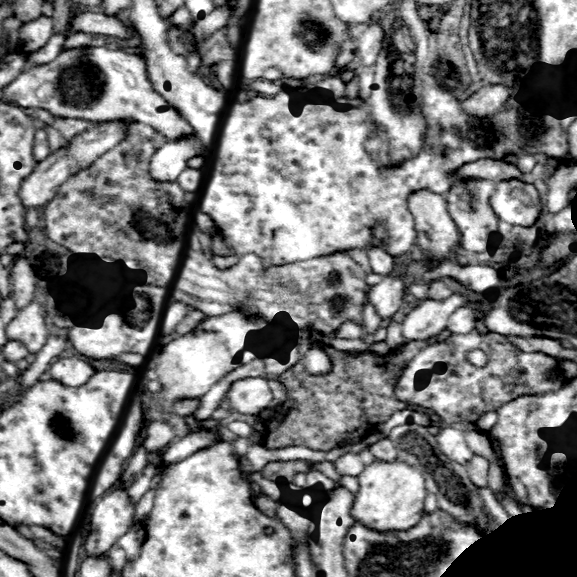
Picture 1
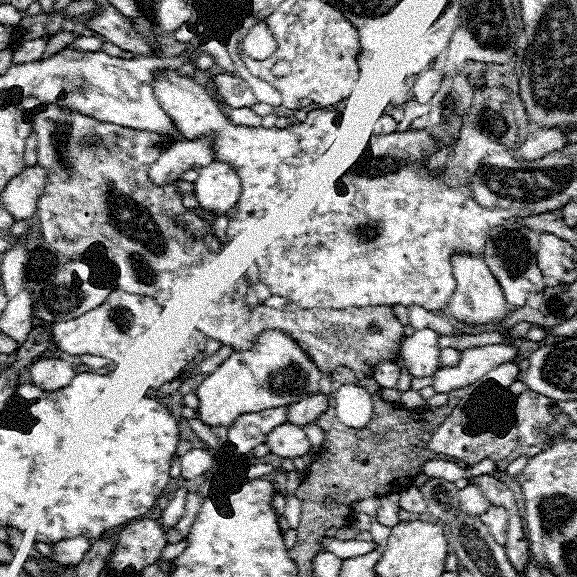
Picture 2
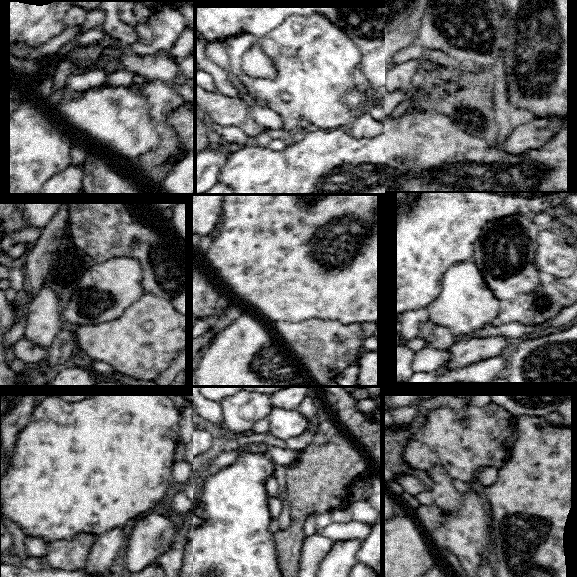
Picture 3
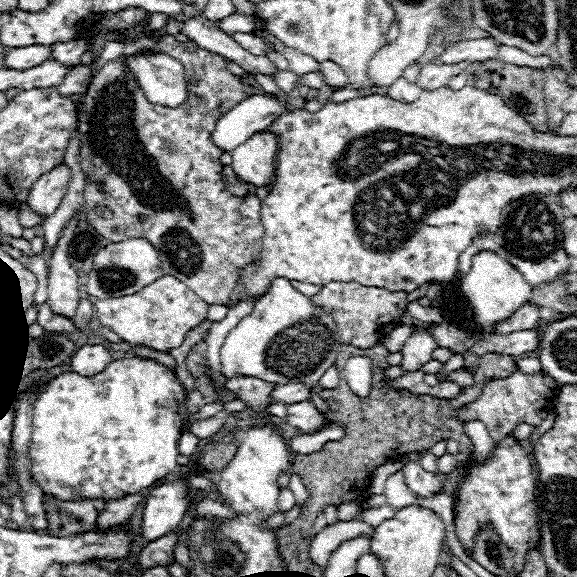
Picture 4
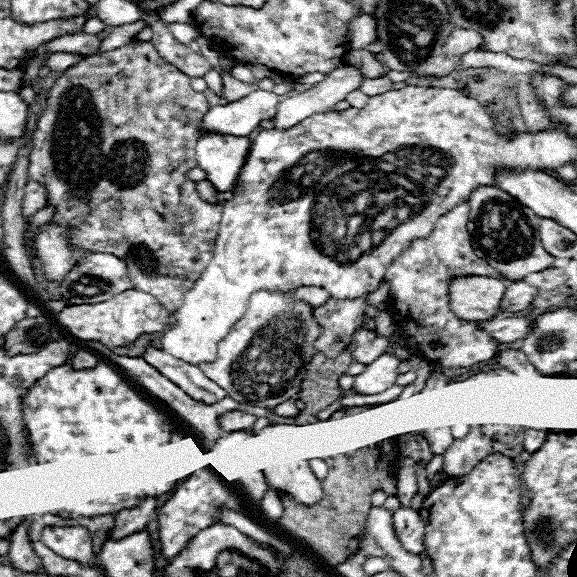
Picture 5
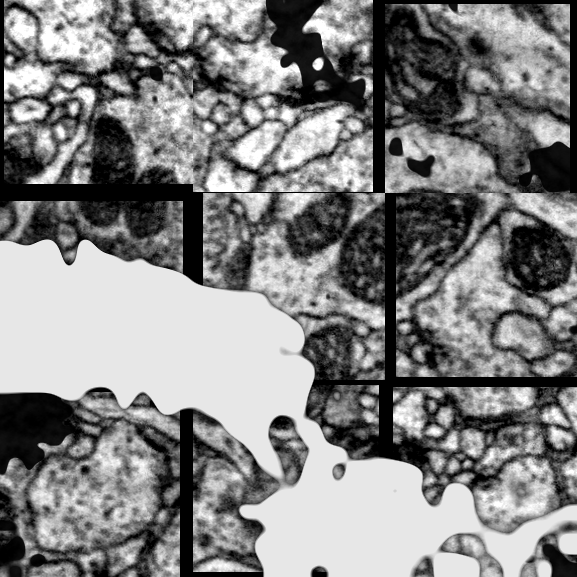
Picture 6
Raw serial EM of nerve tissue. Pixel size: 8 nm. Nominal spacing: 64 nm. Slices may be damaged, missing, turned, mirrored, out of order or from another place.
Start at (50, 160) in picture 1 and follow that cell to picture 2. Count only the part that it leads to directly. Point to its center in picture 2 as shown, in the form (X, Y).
(20, 198)

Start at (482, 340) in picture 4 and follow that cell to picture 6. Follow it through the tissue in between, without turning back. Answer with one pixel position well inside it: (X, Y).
(555, 366)

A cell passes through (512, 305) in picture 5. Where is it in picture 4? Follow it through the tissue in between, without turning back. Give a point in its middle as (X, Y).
(527, 318)

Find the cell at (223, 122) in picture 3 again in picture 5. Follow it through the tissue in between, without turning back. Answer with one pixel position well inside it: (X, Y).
(194, 65)

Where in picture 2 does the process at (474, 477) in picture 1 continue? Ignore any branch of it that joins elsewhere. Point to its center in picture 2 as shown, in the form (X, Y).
(497, 519)

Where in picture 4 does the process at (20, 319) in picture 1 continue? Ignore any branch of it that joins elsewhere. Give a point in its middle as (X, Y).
(63, 284)

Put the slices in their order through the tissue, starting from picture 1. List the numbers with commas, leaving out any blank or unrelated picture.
1, 2, 3, 4, 5, 6

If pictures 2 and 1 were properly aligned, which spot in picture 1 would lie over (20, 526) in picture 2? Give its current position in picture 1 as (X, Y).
(38, 518)

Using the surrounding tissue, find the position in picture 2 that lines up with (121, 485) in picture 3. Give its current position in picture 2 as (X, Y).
(118, 488)

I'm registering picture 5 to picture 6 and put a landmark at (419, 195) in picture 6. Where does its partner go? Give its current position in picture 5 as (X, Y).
(389, 159)

